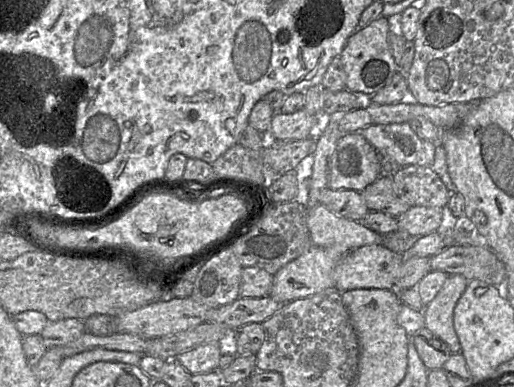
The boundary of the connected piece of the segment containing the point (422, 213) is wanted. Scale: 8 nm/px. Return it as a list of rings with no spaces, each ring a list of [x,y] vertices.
[[[411,206],[397,217],[398,230],[412,236],[423,236],[438,229],[445,217],[445,208]]]

